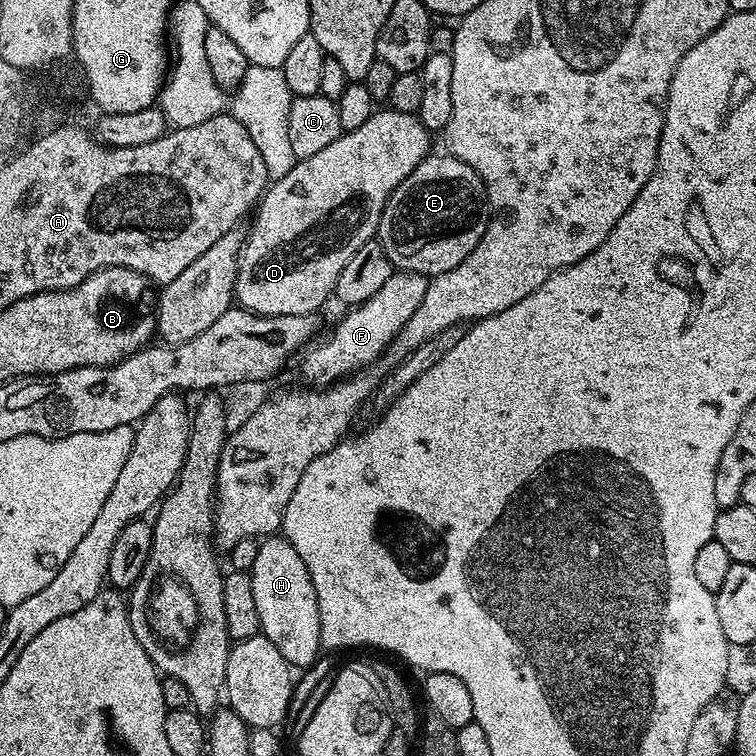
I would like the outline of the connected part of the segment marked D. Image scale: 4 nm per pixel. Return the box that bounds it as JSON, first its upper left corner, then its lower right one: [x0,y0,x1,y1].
[235,110,430,316]

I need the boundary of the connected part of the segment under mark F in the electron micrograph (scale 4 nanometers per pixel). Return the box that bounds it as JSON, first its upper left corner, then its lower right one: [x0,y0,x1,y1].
[300,271,429,386]

